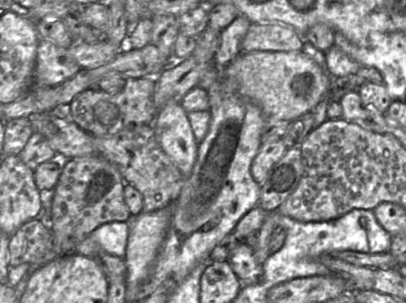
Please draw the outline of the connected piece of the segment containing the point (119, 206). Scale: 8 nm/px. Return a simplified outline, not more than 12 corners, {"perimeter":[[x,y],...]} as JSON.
{"perimeter":[[62,161],[49,216],[57,255],[129,221],[118,168]]}

